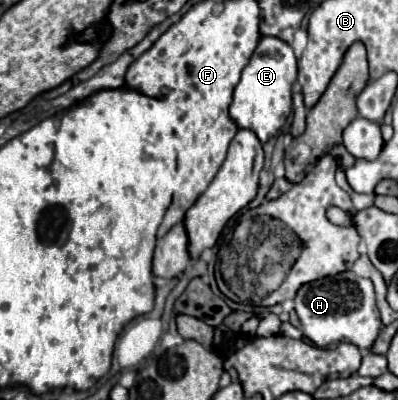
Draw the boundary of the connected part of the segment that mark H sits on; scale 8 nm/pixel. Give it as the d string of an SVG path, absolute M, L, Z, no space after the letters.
M339 272L333 276L325 276L321 280L303 284L295 296L295 312L299 316L303 334L315 346L329 346L333 342L349 340L363 350L373 346L381 330L379 310L375 306L375 292L371 282L355 282L353 272Z

